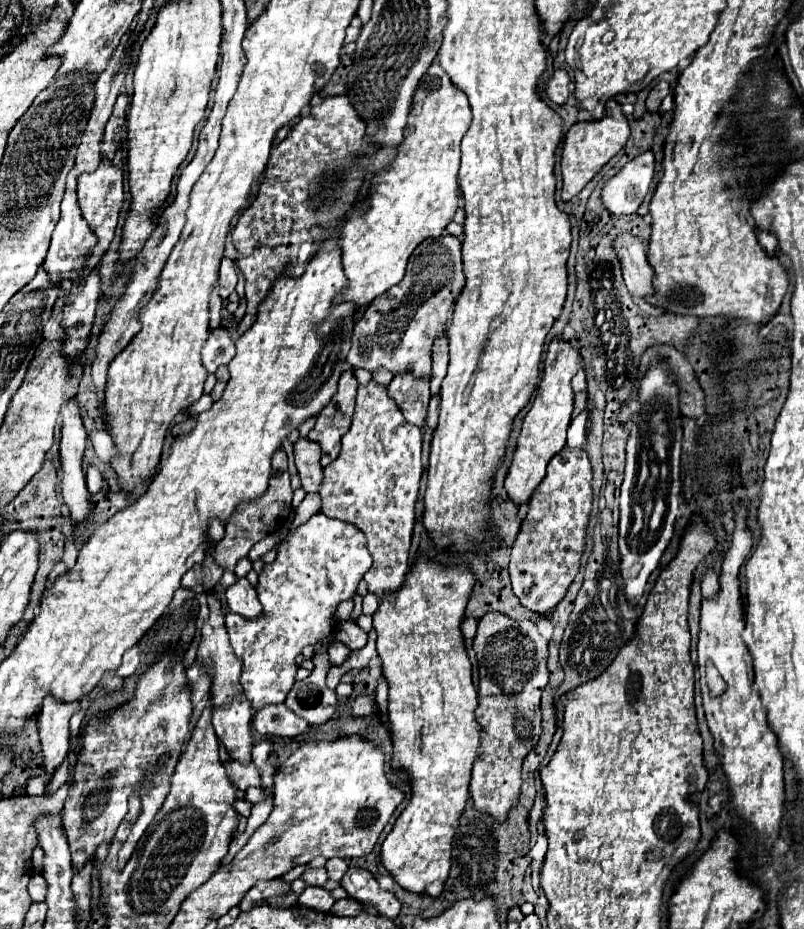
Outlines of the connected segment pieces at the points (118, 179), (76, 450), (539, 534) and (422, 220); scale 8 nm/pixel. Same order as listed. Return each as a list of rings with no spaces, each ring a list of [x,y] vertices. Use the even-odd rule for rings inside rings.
[[[120,150],[116,152],[116,156],[112,160],[102,158],[100,166],[94,172],[78,176],[78,202],[80,202],[80,210],[82,210],[84,220],[88,222],[90,230],[98,236],[98,244],[92,252],[92,258],[88,260],[88,268],[94,268],[94,266],[98,266],[102,254],[108,250],[108,246],[114,238],[118,214],[124,204],[124,160],[122,160]]]
[[[72,398],[68,404],[62,408],[62,438],[60,438],[60,462],[62,462],[62,498],[64,504],[68,506],[68,518],[72,520],[74,526],[80,522],[86,522],[92,512],[92,502],[90,502],[90,492],[86,488],[86,474],[82,468],[82,458],[86,450],[86,430],[82,426],[80,418],[80,408],[76,404],[76,398]]]
[[[564,448],[550,460],[544,480],[530,498],[530,510],[512,546],[510,580],[522,606],[542,614],[564,598],[580,568],[590,508],[592,468],[588,456],[580,448]]]
[[[434,62],[416,90],[406,138],[398,148],[394,164],[372,178],[368,214],[362,218],[352,214],[342,228],[342,264],[350,284],[338,298],[354,302],[358,308],[370,304],[376,296],[402,280],[406,262],[422,240],[442,236],[458,210],[460,140],[470,120],[468,96],[456,90],[442,66]]]

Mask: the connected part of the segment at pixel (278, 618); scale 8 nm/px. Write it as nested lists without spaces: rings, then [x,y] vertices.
[[[322,512],[314,514],[306,524],[296,528],[278,546],[276,560],[264,566],[258,586],[256,586],[258,600],[264,608],[262,618],[248,620],[232,612],[226,614],[226,628],[228,628],[230,644],[234,648],[234,654],[238,654],[238,658],[242,660],[240,684],[254,710],[260,710],[266,704],[280,704],[286,700],[286,694],[294,686],[294,676],[298,672],[296,656],[302,652],[304,646],[316,644],[320,638],[328,636],[334,630],[332,616],[334,616],[338,602],[352,598],[358,582],[362,580],[362,576],[368,572],[370,566],[372,566],[372,558],[366,548],[364,534],[354,524],[328,518]]]

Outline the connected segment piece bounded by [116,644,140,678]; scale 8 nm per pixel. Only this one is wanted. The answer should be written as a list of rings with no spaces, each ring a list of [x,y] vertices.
[[[132,646],[126,654],[124,654],[124,660],[122,660],[122,666],[116,670],[118,676],[132,676],[134,670],[138,668],[138,662],[140,662],[140,646]]]

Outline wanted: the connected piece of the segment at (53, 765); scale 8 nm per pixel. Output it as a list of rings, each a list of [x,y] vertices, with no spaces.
[[[46,694],[40,714],[40,742],[44,750],[44,768],[52,774],[64,760],[70,748],[68,722],[78,710],[80,702],[56,702],[52,694]]]

